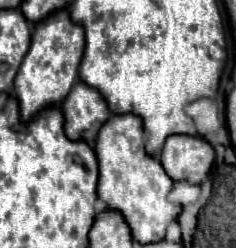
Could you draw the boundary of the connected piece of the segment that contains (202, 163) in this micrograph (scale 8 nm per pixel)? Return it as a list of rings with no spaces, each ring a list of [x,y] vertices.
[[[174,134],[164,142],[160,162],[172,180],[202,184],[212,168],[214,150],[202,136]]]

